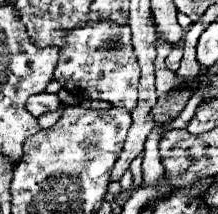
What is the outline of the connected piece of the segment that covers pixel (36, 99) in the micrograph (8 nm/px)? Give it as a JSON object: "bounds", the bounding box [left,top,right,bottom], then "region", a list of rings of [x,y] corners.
{"bounds":[27,92,63,118],"region":[[[43,92],[43,94],[31,96],[31,98],[27,100],[27,106],[29,106],[29,112],[39,118],[39,116],[45,114],[45,112],[55,112],[55,110],[63,108],[63,102],[59,100],[57,94],[47,94],[47,92]]]}

